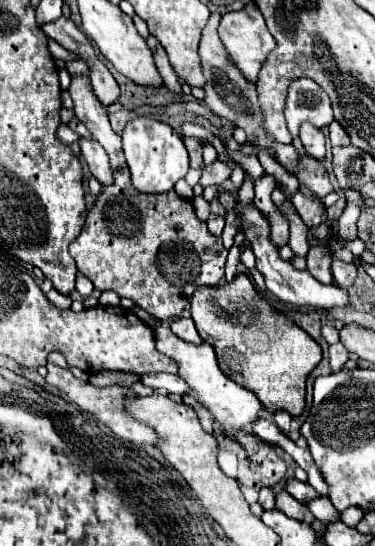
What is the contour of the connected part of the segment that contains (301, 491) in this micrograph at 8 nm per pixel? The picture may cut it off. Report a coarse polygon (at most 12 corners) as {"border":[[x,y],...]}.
{"border":[[285,480],[285,490],[299,502],[319,498],[309,482]]}

